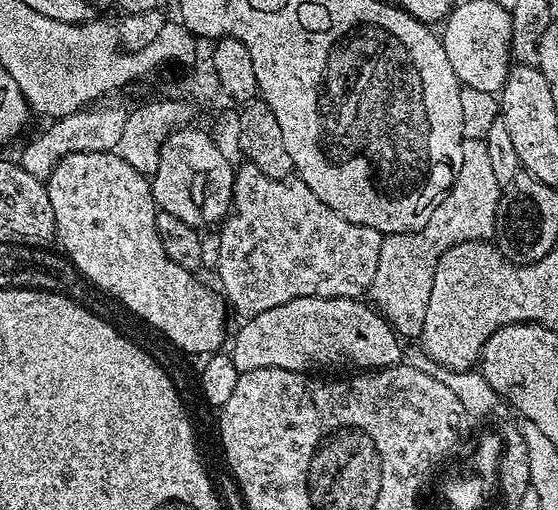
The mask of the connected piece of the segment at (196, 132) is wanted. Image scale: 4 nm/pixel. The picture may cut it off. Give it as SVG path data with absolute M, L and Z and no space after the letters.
M194 127L177 129L163 143L159 163L151 175L153 201L162 213L175 215L183 223L194 227L213 225L225 220L233 204L234 166L223 157L208 132Z

